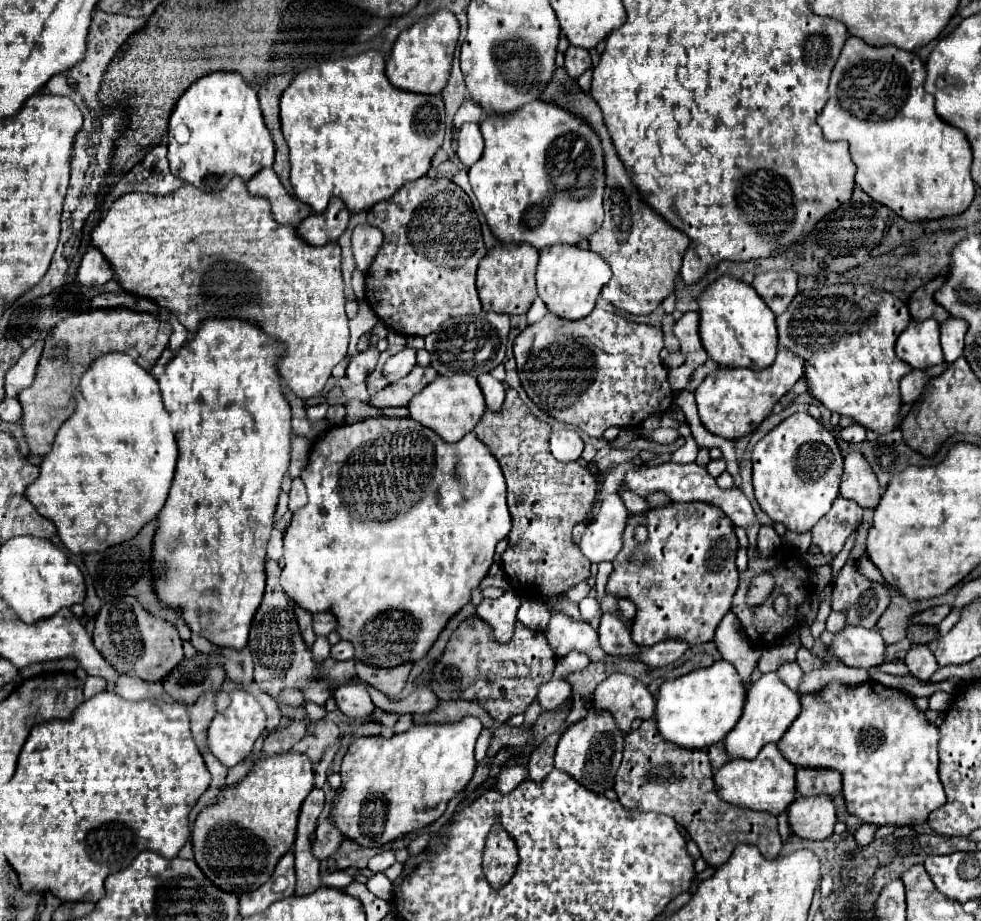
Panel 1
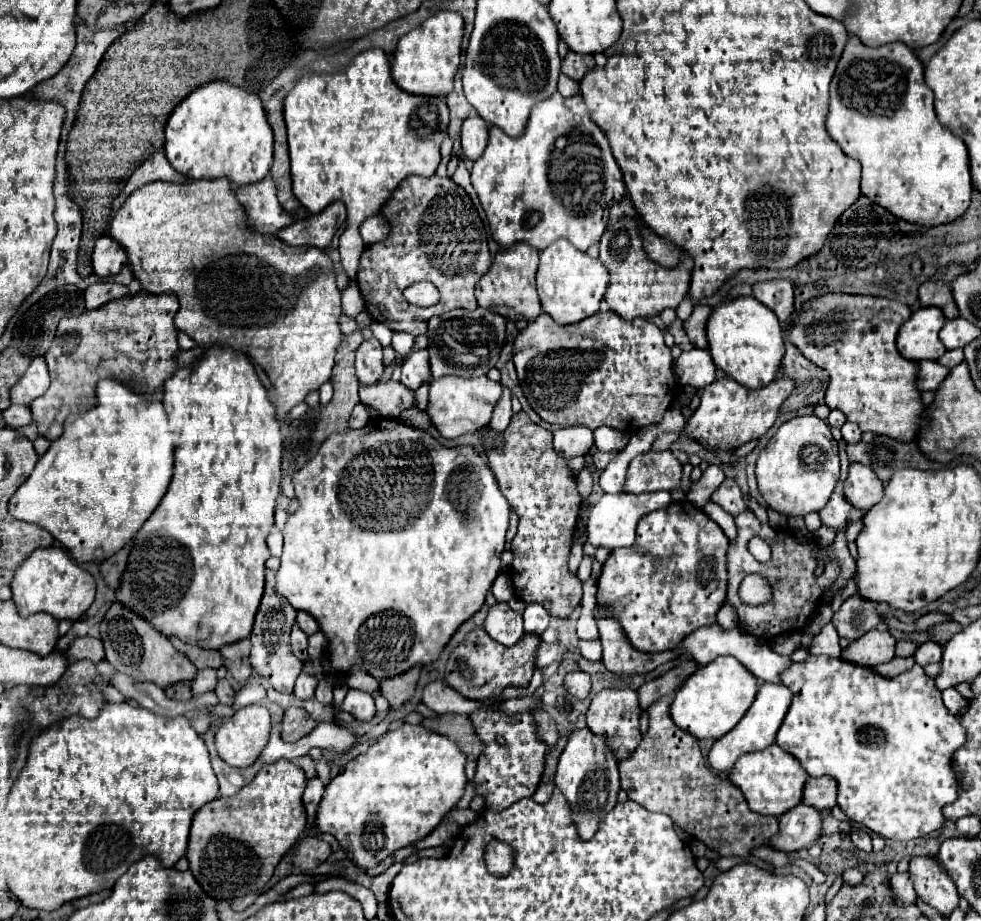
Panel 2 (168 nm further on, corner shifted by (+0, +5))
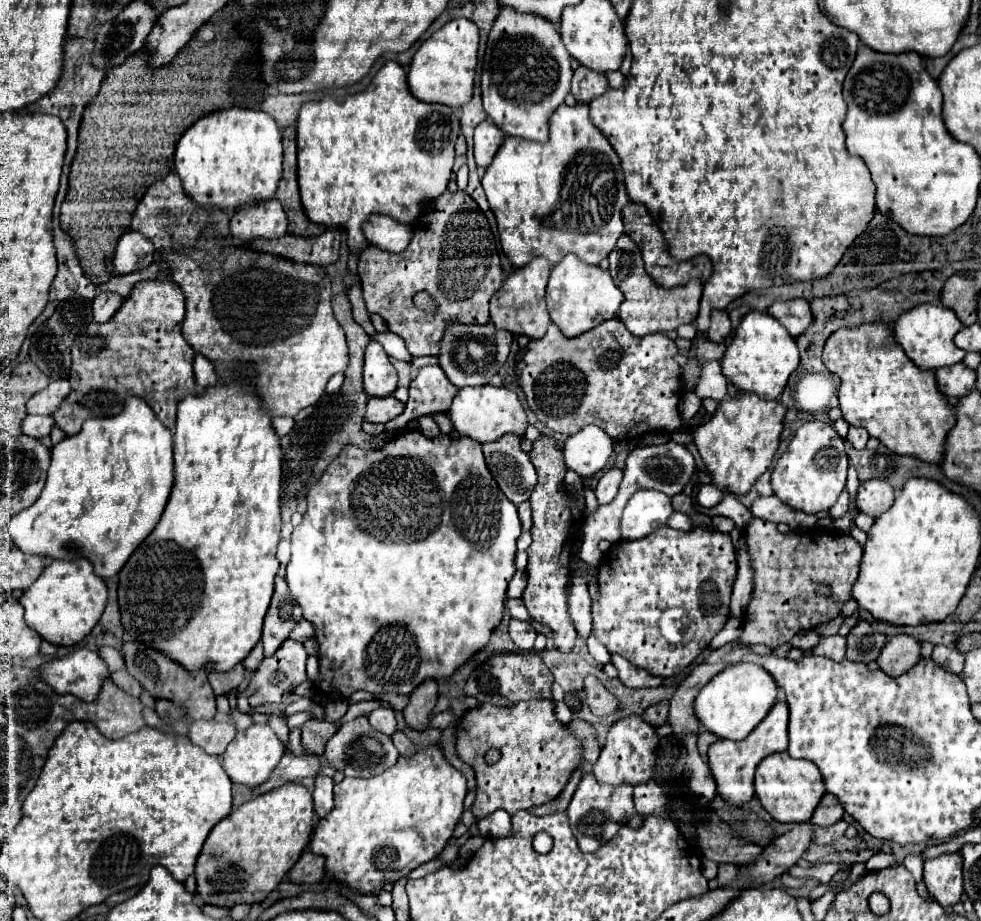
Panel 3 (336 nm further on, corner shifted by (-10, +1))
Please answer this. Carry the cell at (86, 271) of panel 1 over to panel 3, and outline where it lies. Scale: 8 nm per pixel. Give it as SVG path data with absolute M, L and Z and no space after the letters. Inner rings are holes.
M126 232L114 248L114 272L130 274L154 262L154 246L140 232Z

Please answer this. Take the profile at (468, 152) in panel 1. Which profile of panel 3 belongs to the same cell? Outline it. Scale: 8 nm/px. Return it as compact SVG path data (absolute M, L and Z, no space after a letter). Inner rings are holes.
M492 120L480 122L474 130L474 158L476 158L476 164L486 168L492 162L500 144L504 142L504 138L506 138L506 134Z

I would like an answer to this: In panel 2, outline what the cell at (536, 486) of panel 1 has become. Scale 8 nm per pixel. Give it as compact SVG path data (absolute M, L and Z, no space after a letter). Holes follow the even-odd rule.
M526 412L514 414L504 432L494 432L490 428L480 432L486 436L488 466L502 494L518 514L518 532L512 540L514 562L510 568L514 594L526 604L536 602L544 606L552 618L566 620L582 598L582 582L568 570L572 534L582 502L576 480L566 460L554 452L552 432L534 424ZM500 442L504 442L504 446L498 446Z

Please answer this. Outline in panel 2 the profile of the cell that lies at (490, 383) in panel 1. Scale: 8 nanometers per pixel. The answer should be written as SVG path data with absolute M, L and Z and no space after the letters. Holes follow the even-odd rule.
M504 388L504 394L502 394L502 400L498 402L498 406L494 408L494 414L492 414L492 420L490 420L490 428L496 430L496 432L504 432L506 426L510 424L510 418L512 418L512 406L510 406L510 392L508 388Z

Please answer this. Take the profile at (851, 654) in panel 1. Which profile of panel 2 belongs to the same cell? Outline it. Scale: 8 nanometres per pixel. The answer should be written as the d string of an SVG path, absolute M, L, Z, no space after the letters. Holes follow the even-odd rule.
M870 630L868 634L864 634L862 638L854 640L844 652L842 658L848 662L854 662L858 666L868 666L874 668L878 664L890 662L894 658L894 648L896 648L896 640L890 632L882 632L882 630Z

